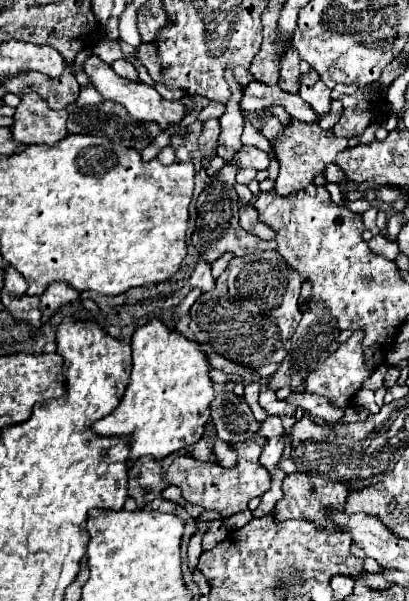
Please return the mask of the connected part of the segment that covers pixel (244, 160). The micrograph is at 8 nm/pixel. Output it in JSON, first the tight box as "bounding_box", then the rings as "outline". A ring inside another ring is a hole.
{"bounding_box":[236,147,270,169],"outline":[[[242,147],[240,149],[240,157],[236,157],[236,163],[238,167],[254,167],[254,169],[268,169],[270,165],[270,157],[266,151],[258,149],[258,147]]]}

